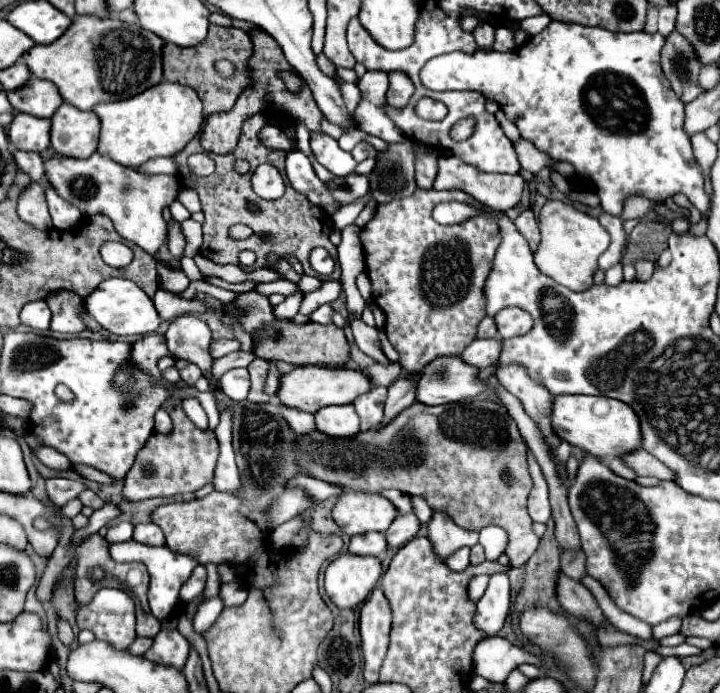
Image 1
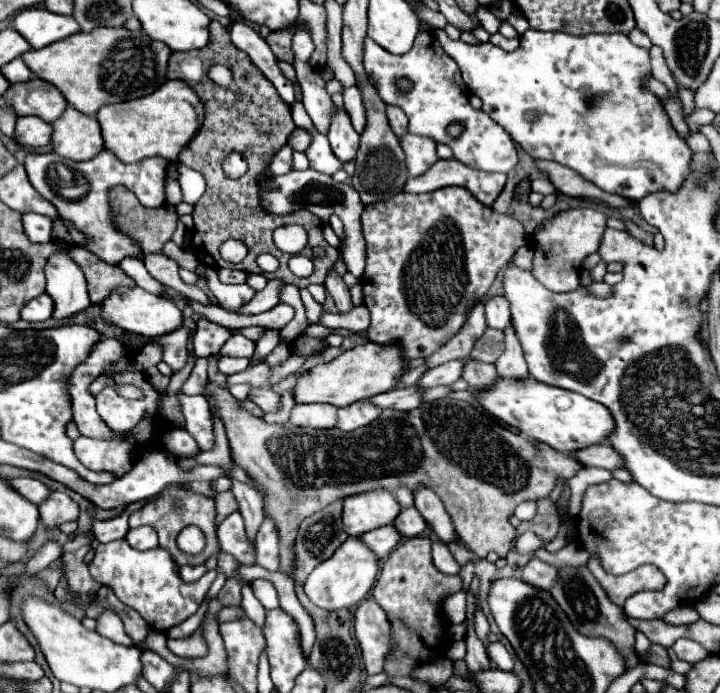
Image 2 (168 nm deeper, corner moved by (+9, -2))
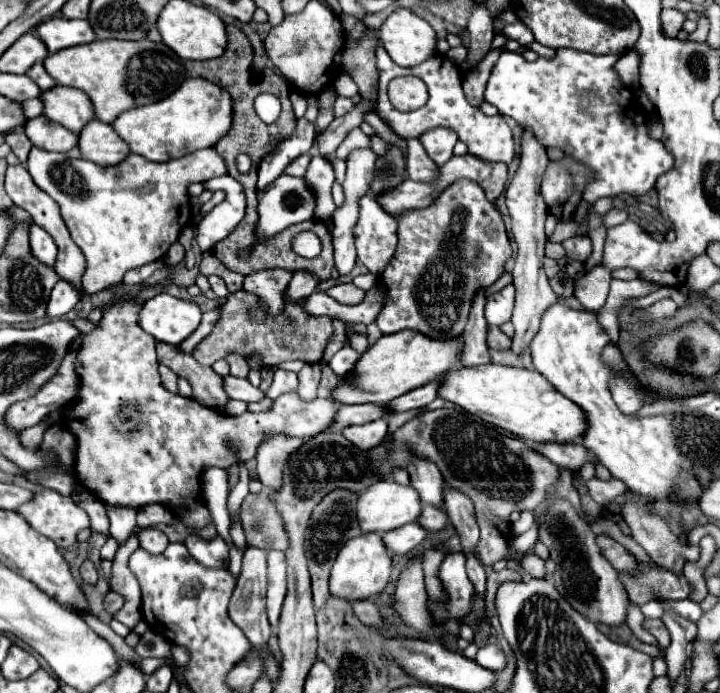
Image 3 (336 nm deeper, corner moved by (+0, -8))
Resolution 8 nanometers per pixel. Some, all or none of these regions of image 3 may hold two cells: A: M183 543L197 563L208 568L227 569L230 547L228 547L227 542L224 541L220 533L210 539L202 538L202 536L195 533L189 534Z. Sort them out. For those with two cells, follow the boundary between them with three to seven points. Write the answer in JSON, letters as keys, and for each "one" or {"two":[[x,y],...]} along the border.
{"A":"one"}

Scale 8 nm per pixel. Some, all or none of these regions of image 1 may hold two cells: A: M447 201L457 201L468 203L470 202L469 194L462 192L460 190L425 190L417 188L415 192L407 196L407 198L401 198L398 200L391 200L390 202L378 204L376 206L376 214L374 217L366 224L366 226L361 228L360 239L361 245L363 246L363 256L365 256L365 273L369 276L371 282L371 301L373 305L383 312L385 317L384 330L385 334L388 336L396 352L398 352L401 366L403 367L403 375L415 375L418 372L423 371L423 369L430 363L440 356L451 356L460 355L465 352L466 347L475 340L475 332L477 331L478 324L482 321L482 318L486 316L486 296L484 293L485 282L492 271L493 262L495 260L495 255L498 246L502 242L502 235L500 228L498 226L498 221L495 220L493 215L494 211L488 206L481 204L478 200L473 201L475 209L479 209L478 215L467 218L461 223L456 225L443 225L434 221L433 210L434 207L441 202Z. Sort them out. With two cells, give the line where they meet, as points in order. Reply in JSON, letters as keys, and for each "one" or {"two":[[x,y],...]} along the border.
{"A":"one"}

